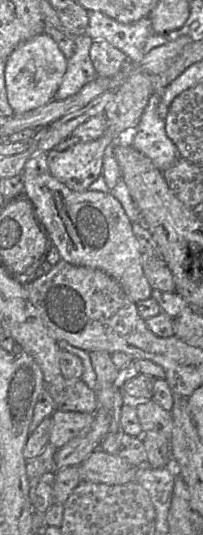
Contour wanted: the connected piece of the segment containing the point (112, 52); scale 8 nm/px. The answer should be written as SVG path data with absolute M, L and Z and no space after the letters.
M93 40L89 55L95 72L100 77L113 77L129 60L122 51L104 40Z

